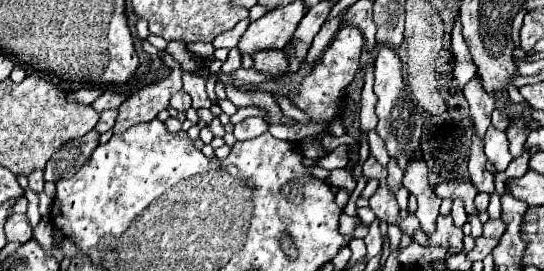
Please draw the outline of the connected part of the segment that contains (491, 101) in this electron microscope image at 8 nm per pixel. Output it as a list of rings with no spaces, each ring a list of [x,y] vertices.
[[[473,78],[471,82],[467,82],[463,88],[463,94],[471,106],[471,118],[475,124],[475,132],[483,136],[487,126],[491,124],[491,112],[495,106],[495,98],[491,98],[491,94],[487,94],[479,82],[481,82],[479,78]]]

